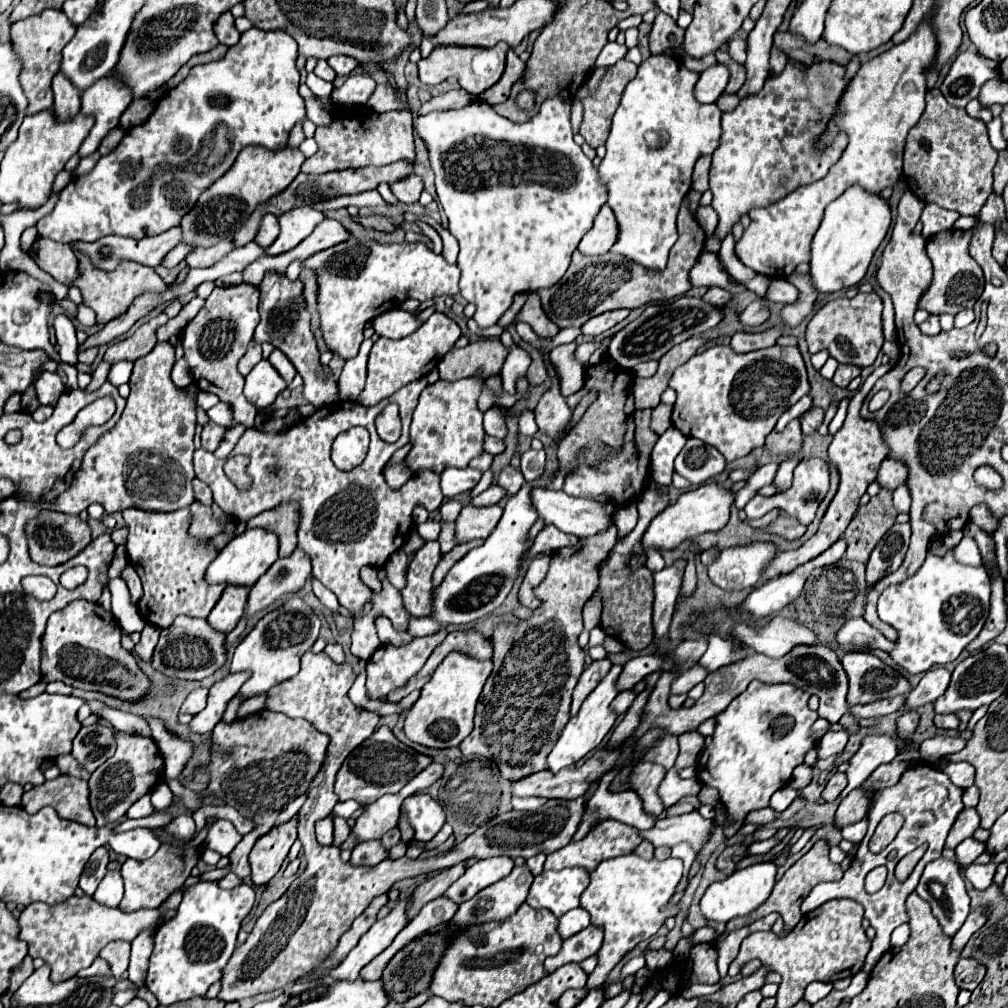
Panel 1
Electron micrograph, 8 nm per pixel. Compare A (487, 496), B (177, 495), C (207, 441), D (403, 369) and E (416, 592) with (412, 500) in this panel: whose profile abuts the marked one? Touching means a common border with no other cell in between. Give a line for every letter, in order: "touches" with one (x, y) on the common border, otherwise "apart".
A: apart
B: touches (192, 463)
C: touches (207, 450)
D: touches (390, 395)
E: touches (403, 604)

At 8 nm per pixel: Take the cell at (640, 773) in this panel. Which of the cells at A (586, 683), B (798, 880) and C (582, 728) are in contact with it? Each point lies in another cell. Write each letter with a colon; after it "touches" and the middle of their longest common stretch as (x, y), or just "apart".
A: apart
B: apart
C: apart

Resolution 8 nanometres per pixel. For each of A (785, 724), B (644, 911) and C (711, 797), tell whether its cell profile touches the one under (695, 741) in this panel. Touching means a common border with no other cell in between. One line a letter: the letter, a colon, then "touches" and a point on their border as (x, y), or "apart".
A: touches (699, 756)
B: apart
C: apart

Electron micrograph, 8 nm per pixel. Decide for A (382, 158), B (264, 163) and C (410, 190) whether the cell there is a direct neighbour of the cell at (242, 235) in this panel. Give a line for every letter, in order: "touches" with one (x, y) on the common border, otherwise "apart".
A: touches (357, 168)
B: touches (264, 202)
C: touches (400, 178)

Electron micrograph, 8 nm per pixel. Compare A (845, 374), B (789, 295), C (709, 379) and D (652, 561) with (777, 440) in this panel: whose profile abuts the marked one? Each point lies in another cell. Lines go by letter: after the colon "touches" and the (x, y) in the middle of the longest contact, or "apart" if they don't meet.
A: apart
B: apart
C: touches (766, 436)
D: apart

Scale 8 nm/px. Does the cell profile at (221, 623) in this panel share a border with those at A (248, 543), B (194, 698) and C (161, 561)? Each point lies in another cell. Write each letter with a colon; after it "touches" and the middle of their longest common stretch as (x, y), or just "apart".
A: touches (238, 585)
B: apart
C: touches (216, 603)

